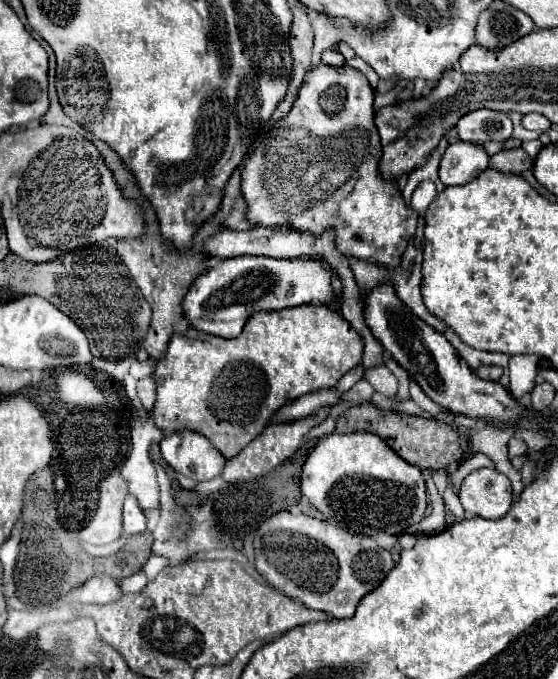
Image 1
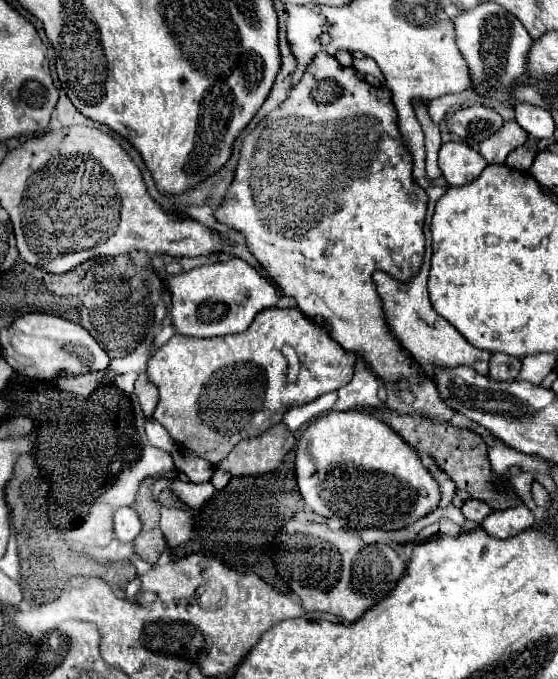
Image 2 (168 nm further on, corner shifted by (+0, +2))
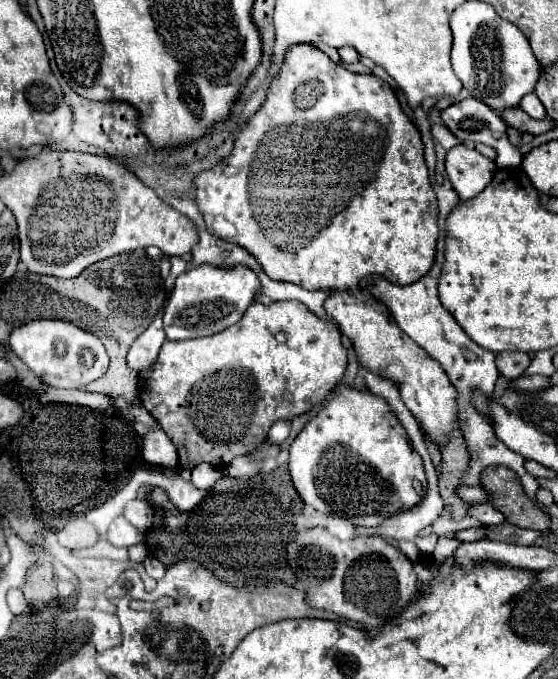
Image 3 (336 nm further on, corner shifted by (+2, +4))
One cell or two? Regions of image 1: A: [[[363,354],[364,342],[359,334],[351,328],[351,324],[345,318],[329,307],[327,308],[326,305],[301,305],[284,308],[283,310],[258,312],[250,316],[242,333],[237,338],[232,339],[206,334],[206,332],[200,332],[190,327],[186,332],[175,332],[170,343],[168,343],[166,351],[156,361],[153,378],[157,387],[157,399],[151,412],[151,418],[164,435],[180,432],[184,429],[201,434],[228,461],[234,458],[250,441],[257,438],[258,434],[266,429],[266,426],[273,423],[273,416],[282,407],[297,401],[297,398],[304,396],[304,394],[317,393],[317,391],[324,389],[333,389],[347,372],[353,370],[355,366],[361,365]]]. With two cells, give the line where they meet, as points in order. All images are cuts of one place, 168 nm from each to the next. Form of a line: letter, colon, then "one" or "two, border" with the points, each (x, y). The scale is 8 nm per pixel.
A: one

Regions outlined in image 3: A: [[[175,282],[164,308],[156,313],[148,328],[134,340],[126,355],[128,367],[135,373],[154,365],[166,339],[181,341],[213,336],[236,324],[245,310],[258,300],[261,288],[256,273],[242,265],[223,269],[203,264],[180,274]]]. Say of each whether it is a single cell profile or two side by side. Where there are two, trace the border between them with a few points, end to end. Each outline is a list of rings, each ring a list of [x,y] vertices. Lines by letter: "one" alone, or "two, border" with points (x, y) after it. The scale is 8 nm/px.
A: two, border (162, 310), (162, 326), (167, 338)

